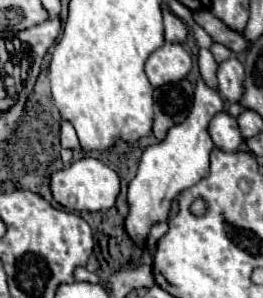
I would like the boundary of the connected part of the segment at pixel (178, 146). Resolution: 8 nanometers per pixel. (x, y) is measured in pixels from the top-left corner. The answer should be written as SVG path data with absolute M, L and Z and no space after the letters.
M199 79L195 85L195 99L189 117L181 125L169 129L167 137L161 143L151 145L143 151L137 175L129 183L129 193L127 193L129 215L125 219L125 229L135 243L143 245L151 225L167 219L171 203L179 191L187 189L189 185L195 185L201 177L205 177L205 173L209 173L209 153L215 145L209 137L207 125L213 119L213 115L223 111L223 107L225 101L219 95L219 91L211 89L203 79Z

